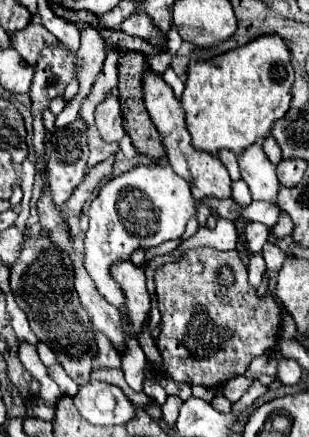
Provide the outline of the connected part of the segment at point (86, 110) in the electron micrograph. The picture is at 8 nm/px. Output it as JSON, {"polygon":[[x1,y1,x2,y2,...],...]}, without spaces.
{"polygon":[[110,47,108,55,106,55,106,61,104,61,104,67,102,67,102,73,96,77,90,95,82,103,80,115,82,115,82,119,88,125,94,125,96,105,100,105,108,95,116,95,118,93,116,91,116,83,118,83,118,61,120,61,120,55,122,53,124,51,120,51,116,47]]}

